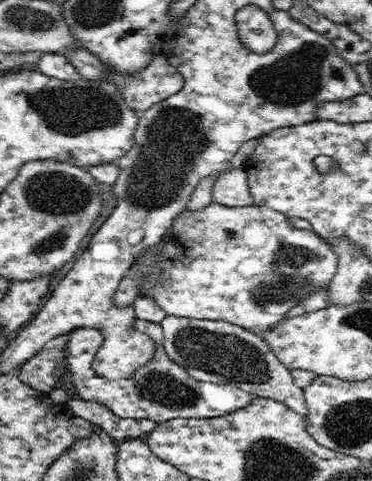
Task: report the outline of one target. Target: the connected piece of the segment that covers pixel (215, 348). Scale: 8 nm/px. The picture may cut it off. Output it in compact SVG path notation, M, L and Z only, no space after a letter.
M166 316L160 325L164 335L164 350L191 378L221 385L245 383L251 385L252 396L279 400L304 417L307 415L304 390L294 384L290 369L279 362L259 332L221 320L176 316Z

